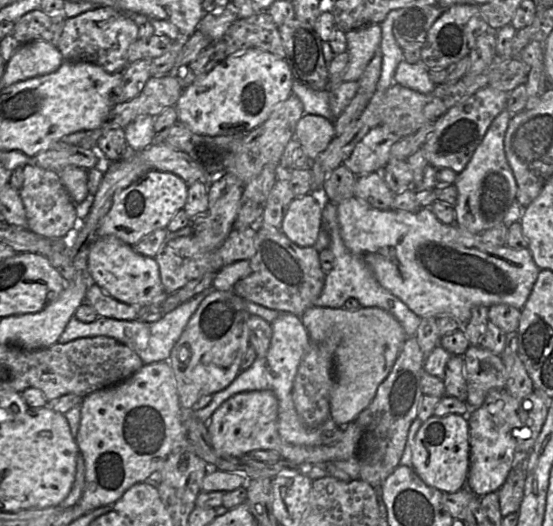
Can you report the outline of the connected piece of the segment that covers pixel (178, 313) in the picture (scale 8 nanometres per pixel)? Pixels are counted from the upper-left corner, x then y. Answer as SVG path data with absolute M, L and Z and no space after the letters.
M211 289L205 290L195 297L178 306L173 311L164 314L155 322L147 322L143 319L117 320L108 317L98 317L95 321L85 323L80 321L75 315L71 317L58 342L67 343L82 337L107 336L114 338L118 342L125 344L134 350L142 359L144 364L151 364L159 361L169 361L174 345L181 337L190 318L195 313L203 299L209 294Z

